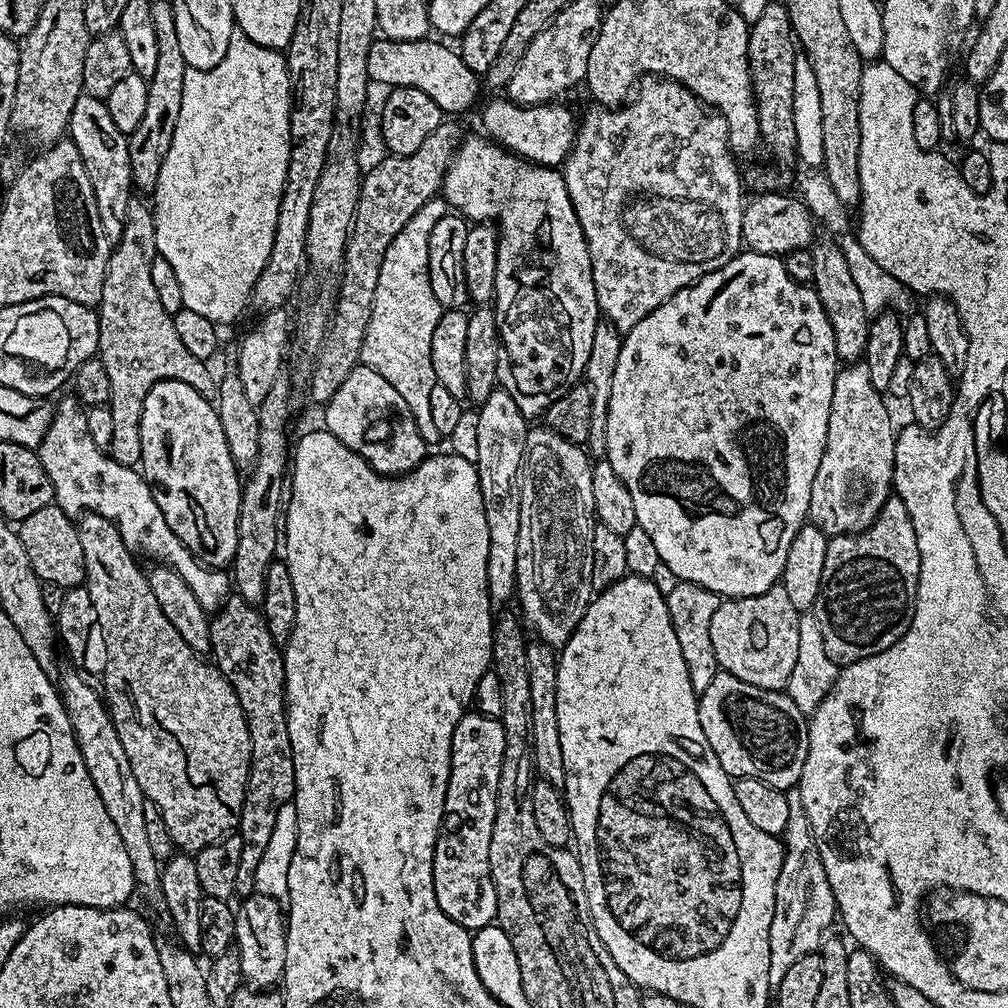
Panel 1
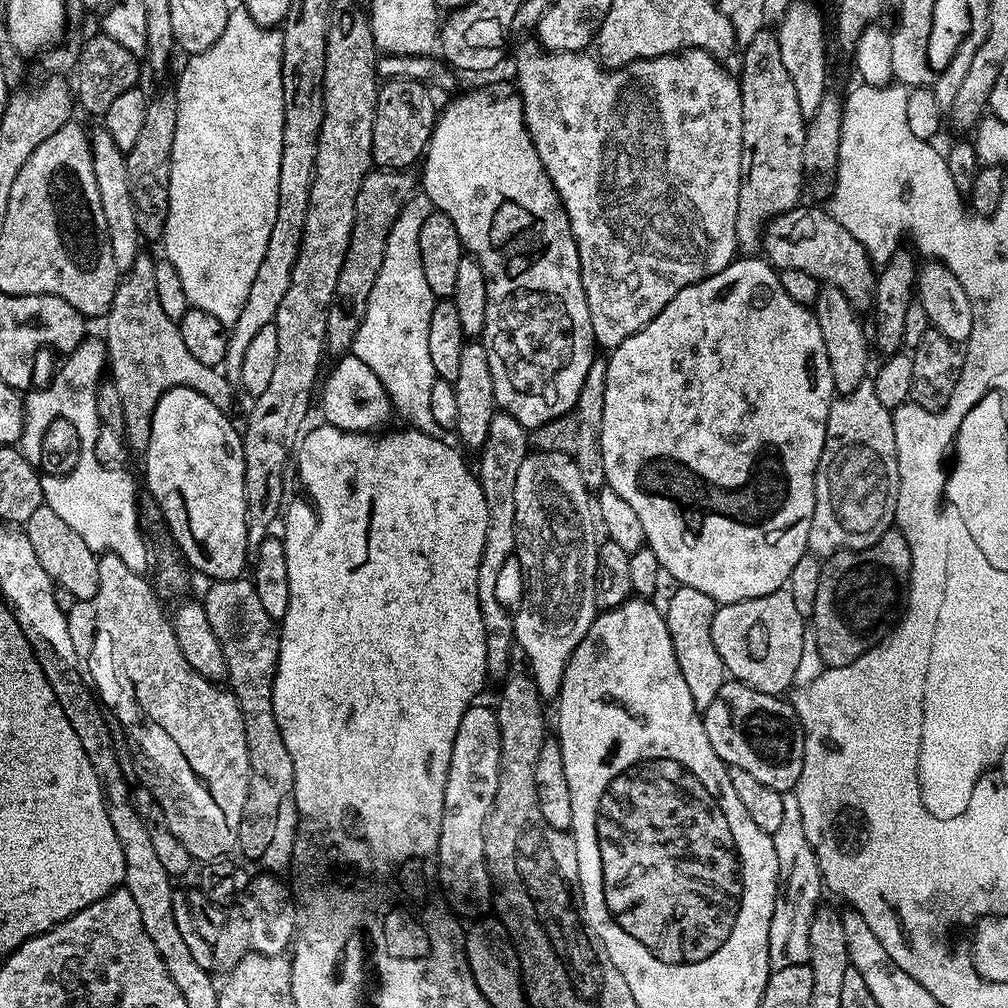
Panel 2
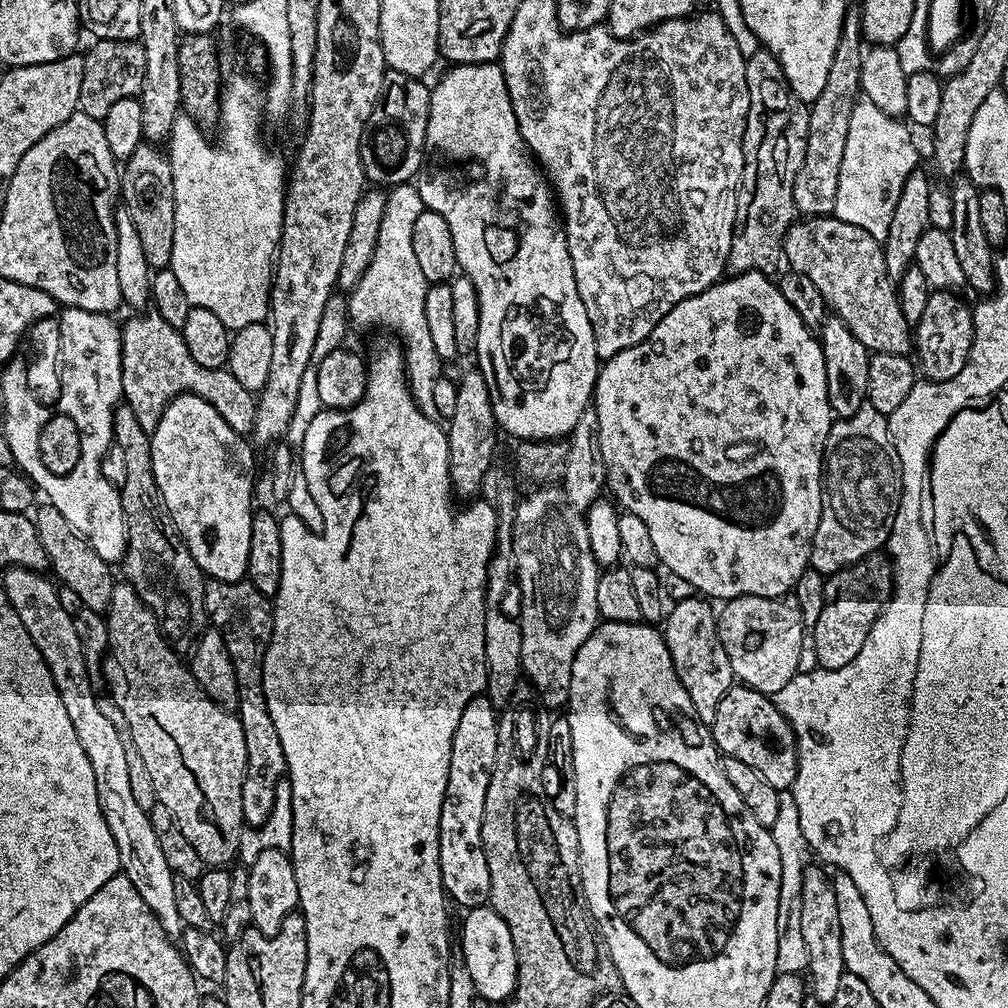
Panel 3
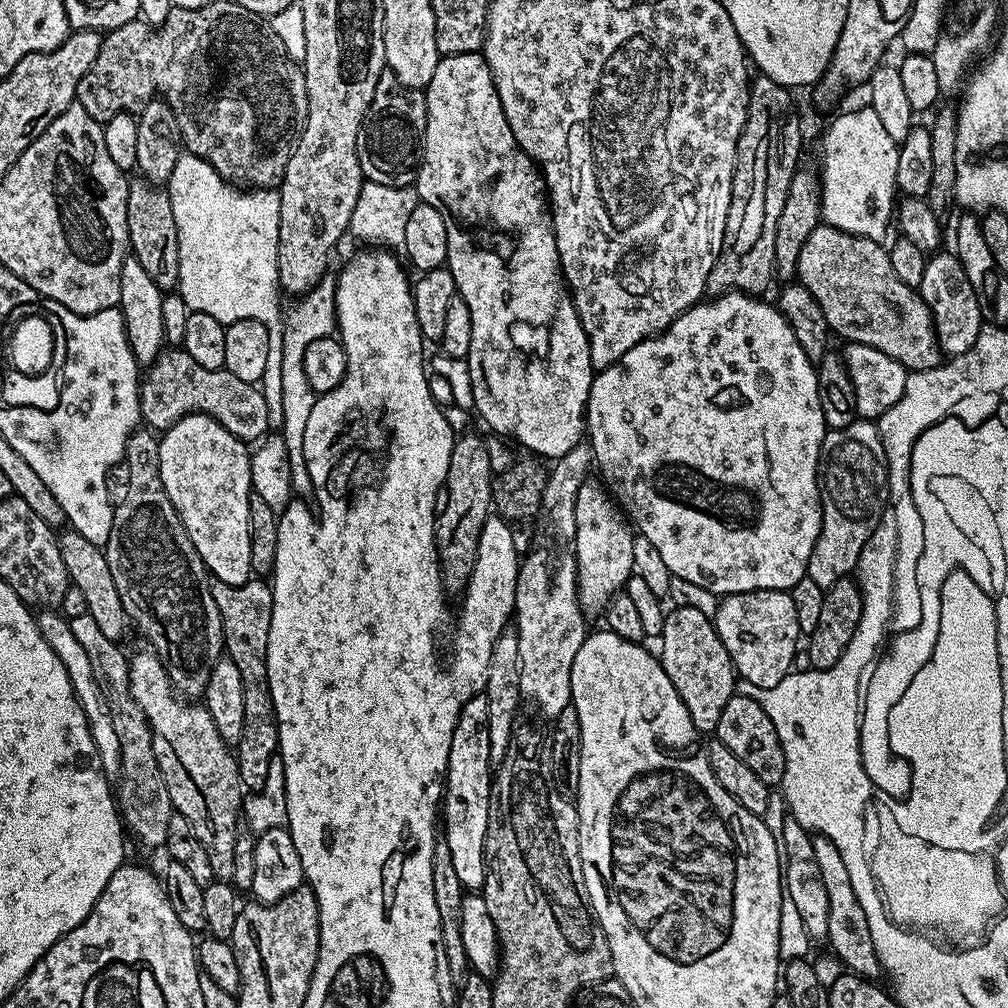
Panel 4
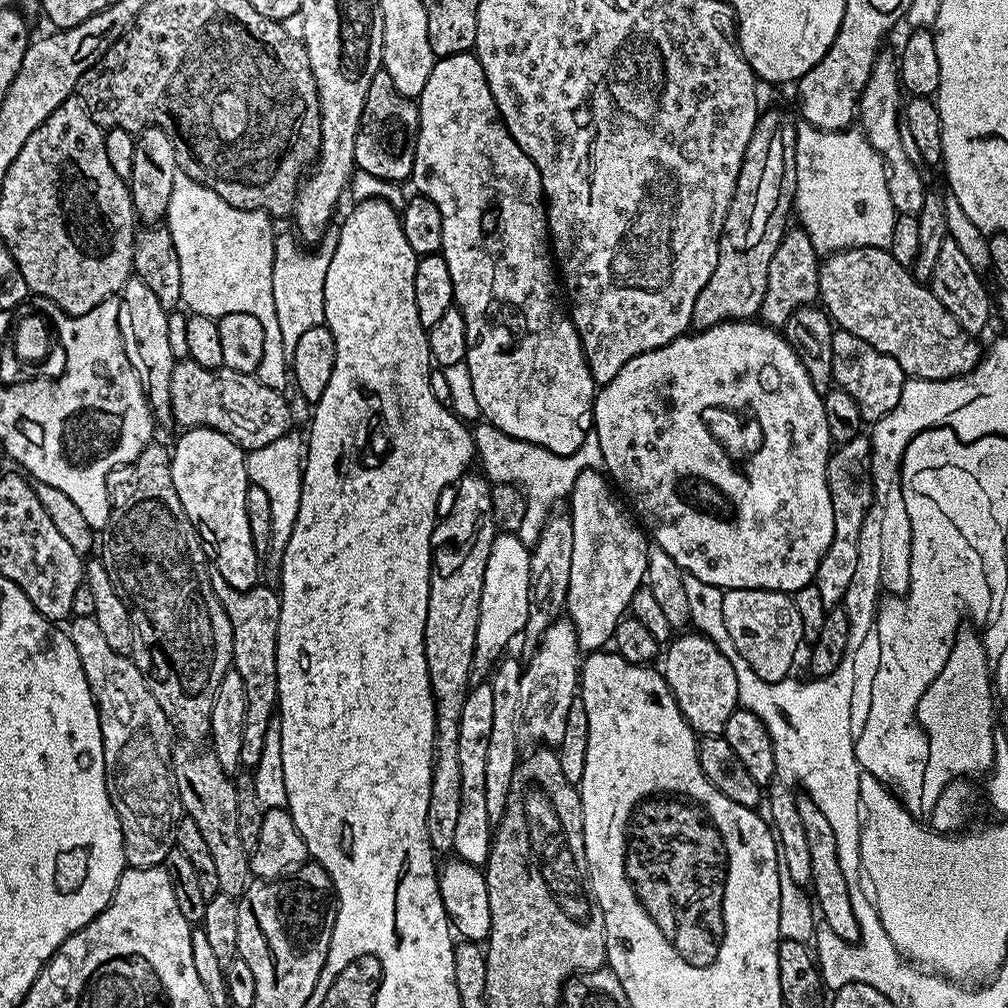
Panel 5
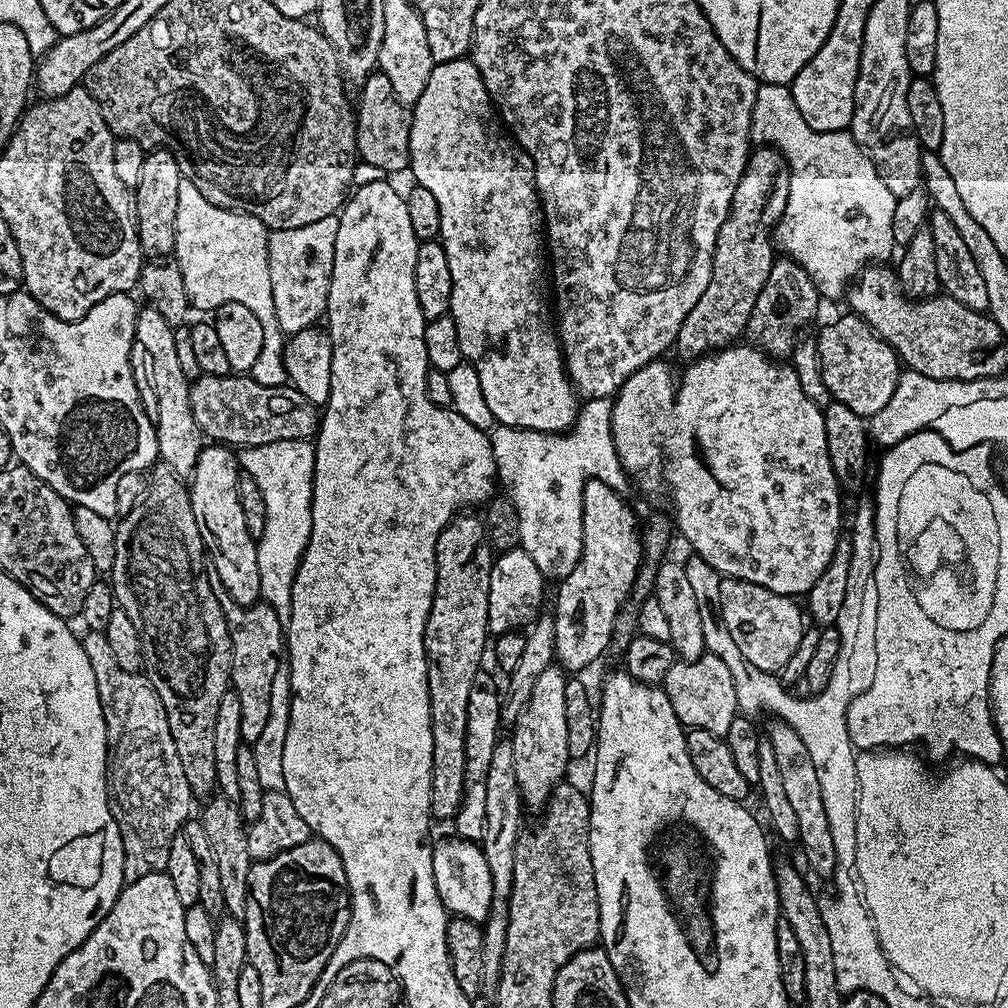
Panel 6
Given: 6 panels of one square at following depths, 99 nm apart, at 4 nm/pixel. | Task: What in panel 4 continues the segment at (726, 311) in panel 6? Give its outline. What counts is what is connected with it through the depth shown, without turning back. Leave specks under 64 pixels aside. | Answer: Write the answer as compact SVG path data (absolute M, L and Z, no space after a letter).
M760 74L751 81L748 93L748 117L744 123L744 129L740 135L740 141L736 143L736 167L731 173L732 192L728 196L728 217L726 218L726 230L724 231L724 245L720 251L720 257L714 262L714 266L708 275L708 287L706 289L709 297L715 298L724 295L726 292L747 292L749 294L764 294L768 288L768 283L773 283L776 263L774 262L774 234L778 234L778 217L782 215L782 206L786 206L786 194L790 190L792 176L797 170L800 156L800 120L796 117L796 108L792 105L793 93L789 89L783 88L778 82L774 82L770 77Z

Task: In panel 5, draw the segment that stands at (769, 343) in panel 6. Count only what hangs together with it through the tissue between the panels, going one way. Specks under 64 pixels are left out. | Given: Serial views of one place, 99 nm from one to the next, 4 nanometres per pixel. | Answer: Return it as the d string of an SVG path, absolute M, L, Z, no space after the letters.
M789 227L782 242L778 242L778 250L774 250L774 258L770 258L770 270L766 273L766 298L762 298L759 319L769 328L783 329L786 318L790 318L794 310L813 303L819 295L820 272L814 242L810 242L804 228Z

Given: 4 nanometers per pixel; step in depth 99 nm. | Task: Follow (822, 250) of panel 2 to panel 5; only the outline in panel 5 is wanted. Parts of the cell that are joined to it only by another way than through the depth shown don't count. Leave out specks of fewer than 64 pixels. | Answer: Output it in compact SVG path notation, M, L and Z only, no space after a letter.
M846 248L823 257L819 265L819 303L837 329L858 334L874 350L890 354L909 377L951 380L980 363L982 348L962 332L954 314L938 302L931 287L899 264L886 248Z

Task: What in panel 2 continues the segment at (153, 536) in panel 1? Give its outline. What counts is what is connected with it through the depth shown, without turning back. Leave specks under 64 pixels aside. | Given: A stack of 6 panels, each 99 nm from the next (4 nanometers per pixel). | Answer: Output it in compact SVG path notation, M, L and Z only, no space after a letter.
M91 336L81 340L73 352L63 357L64 365L57 370L56 377L45 388L37 387L23 397L24 432L18 444L25 458L40 473L44 503L54 510L54 514L63 518L69 524L70 530L76 531L78 538L82 538L82 542L86 542L92 552L118 554L118 558L126 562L129 570L143 573L144 567L147 564L149 567L150 564L150 544L144 541L145 533L141 528L136 480L124 468L104 468L94 454L94 442L98 442L102 427L102 421L98 418L96 392L106 376L108 345L101 337L99 340L98 337Z

